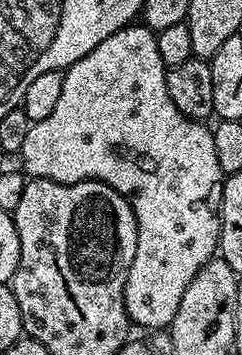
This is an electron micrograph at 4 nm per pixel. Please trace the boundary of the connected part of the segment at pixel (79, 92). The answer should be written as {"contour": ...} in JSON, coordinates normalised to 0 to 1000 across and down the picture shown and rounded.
{"contour":[[[591,68],[508,73],[471,101],[438,101],[405,135],[388,135],[339,169],[322,169],[264,200],[264,234],[256,237],[256,270],[240,282],[223,315],[190,327],[190,338],[157,338],[132,346],[124,372],[107,372],[107,406],[91,406],[74,445],[99,454],[99,468],[120,479],[132,501],[186,501],[227,513],[434,513],[471,541],[488,541],[529,563],[537,586],[554,597],[562,651],[570,654],[570,687],[554,710],[554,744],[537,744],[537,777],[521,777],[521,811],[512,814],[512,854],[529,882],[533,910],[550,921],[599,918],[612,930],[661,930],[707,921],[719,890],[736,890],[736,868],[752,856],[752,834],[769,834],[769,811],[785,811],[785,794],[802,777],[818,777],[826,758],[855,738],[897,724],[909,690],[909,566],[926,538],[921,510],[930,490],[917,473],[901,473],[901,439],[884,431],[884,383],[872,363],[839,341],[773,332],[752,315],[736,315],[719,282],[702,282],[702,259],[686,259],[690,194],[653,146],[653,113],[645,96]]]}

